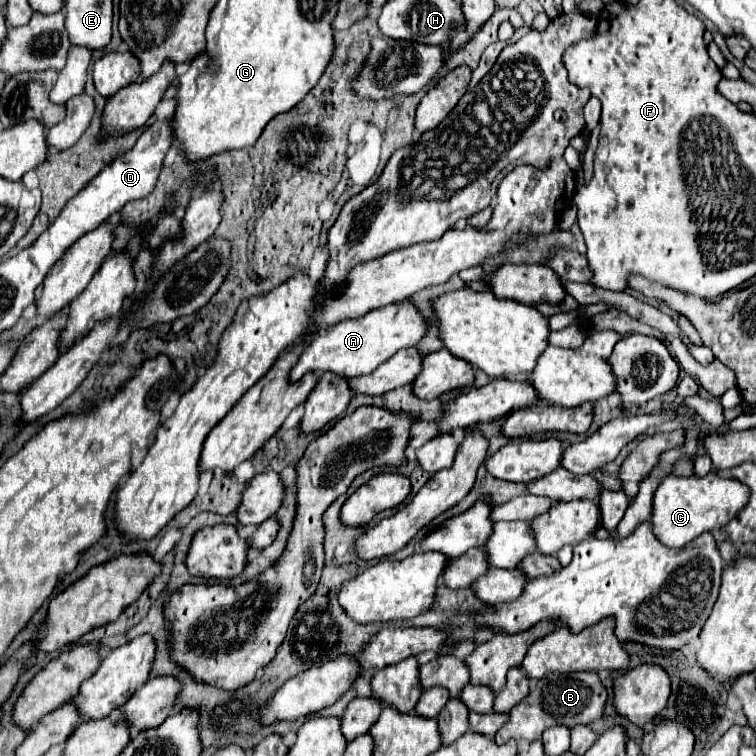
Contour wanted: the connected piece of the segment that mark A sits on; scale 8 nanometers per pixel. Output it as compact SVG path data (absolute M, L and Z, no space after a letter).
M411 301L391 303L385 307L373 309L371 313L357 319L343 319L335 323L331 329L311 339L311 343L299 357L289 377L291 381L297 381L307 371L333 371L349 379L371 373L373 369L377 369L377 365L381 365L381 361L389 359L395 351L417 345L427 333L427 329L429 329L427 319Z

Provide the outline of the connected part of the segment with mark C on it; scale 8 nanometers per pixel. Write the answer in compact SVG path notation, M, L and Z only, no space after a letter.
M715 469L709 471L705 477L679 477L669 473L661 481L653 497L653 531L657 539L661 539L661 543L665 543L667 547L681 549L685 543L693 541L701 533L725 527L741 511L741 507L747 505L747 501L747 485L731 477L721 477Z

